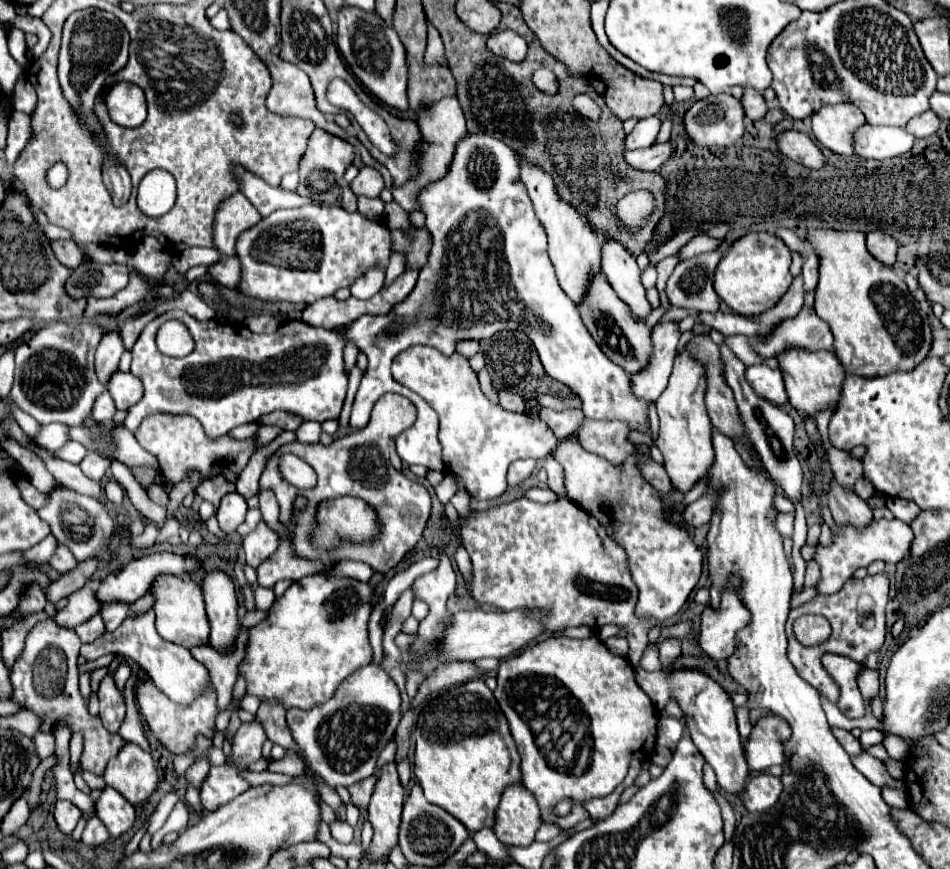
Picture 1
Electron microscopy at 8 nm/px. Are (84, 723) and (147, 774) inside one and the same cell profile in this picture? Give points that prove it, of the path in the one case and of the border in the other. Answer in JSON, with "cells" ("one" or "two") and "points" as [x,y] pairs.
{"cells":"two","points":[[103,777],[108,762],[112,758],[117,758],[118,754],[121,754],[122,748],[126,746],[127,742]]}

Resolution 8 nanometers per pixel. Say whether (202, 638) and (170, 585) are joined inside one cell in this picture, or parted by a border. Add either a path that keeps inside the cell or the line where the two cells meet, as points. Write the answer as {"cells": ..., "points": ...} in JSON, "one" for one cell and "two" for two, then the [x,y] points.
{"cells":"one","points":[[177,618]]}

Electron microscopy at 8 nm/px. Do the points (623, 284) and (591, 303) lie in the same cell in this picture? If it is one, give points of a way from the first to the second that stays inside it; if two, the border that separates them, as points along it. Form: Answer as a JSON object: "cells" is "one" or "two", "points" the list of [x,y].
{"cells":"two","points":[[600,270],[604,273],[610,286],[616,291],[616,294],[626,302],[639,319],[643,319]]}

